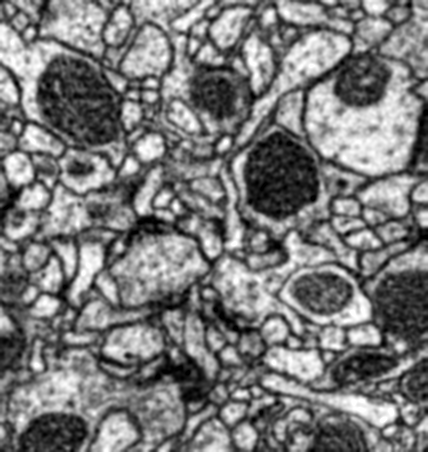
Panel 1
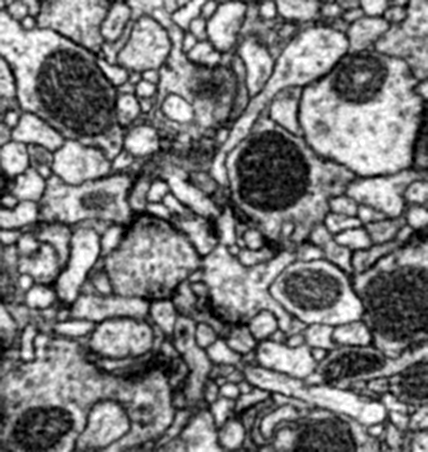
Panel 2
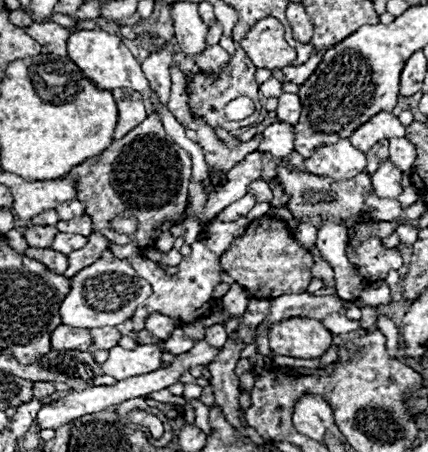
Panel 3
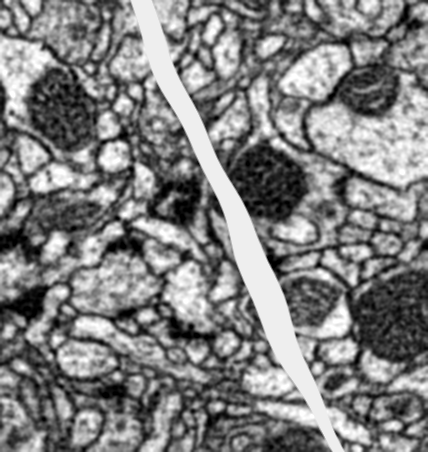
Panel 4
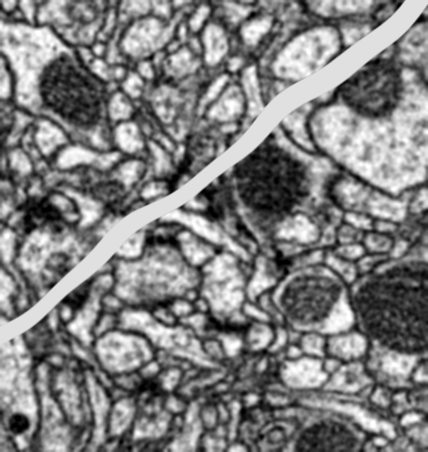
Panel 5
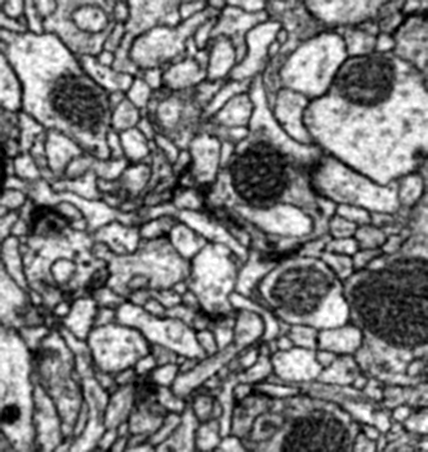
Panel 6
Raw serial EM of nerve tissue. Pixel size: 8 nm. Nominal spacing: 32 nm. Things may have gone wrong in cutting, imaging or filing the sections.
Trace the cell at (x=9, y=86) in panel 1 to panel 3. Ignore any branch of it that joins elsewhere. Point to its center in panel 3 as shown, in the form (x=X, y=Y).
(x=410, y=82)

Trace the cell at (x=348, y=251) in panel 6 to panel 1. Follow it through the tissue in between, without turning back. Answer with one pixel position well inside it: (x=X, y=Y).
(x=363, y=240)

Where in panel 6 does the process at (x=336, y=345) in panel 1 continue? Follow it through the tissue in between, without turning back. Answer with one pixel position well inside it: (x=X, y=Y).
(x=303, y=336)

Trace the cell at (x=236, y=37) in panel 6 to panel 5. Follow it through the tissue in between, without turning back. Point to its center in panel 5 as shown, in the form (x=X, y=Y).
(x=229, y=12)

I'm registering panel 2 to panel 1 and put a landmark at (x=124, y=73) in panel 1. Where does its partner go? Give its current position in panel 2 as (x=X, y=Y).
(x=121, y=65)

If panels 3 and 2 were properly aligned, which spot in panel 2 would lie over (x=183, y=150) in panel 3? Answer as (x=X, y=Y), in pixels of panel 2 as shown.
(x=233, y=150)

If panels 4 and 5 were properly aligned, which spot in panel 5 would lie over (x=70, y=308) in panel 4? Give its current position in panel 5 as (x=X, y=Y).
(x=114, y=297)

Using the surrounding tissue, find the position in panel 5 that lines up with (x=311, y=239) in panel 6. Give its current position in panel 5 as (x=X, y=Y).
(x=318, y=247)

